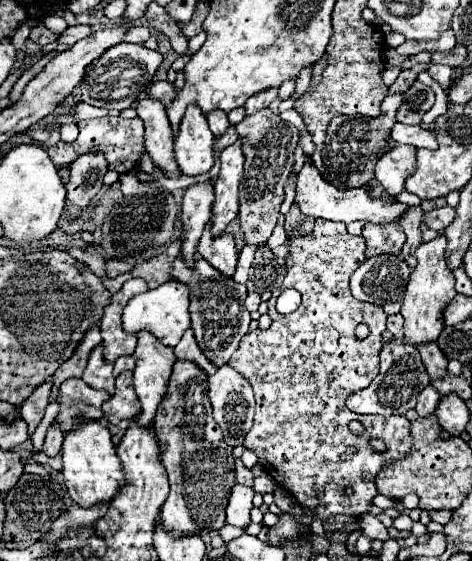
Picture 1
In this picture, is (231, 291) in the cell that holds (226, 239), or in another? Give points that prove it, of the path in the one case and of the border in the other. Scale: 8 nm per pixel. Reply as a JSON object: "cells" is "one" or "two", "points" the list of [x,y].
{"cells":"two","points":[[197,256],[203,257],[211,266],[217,268],[225,276],[233,277]]}

